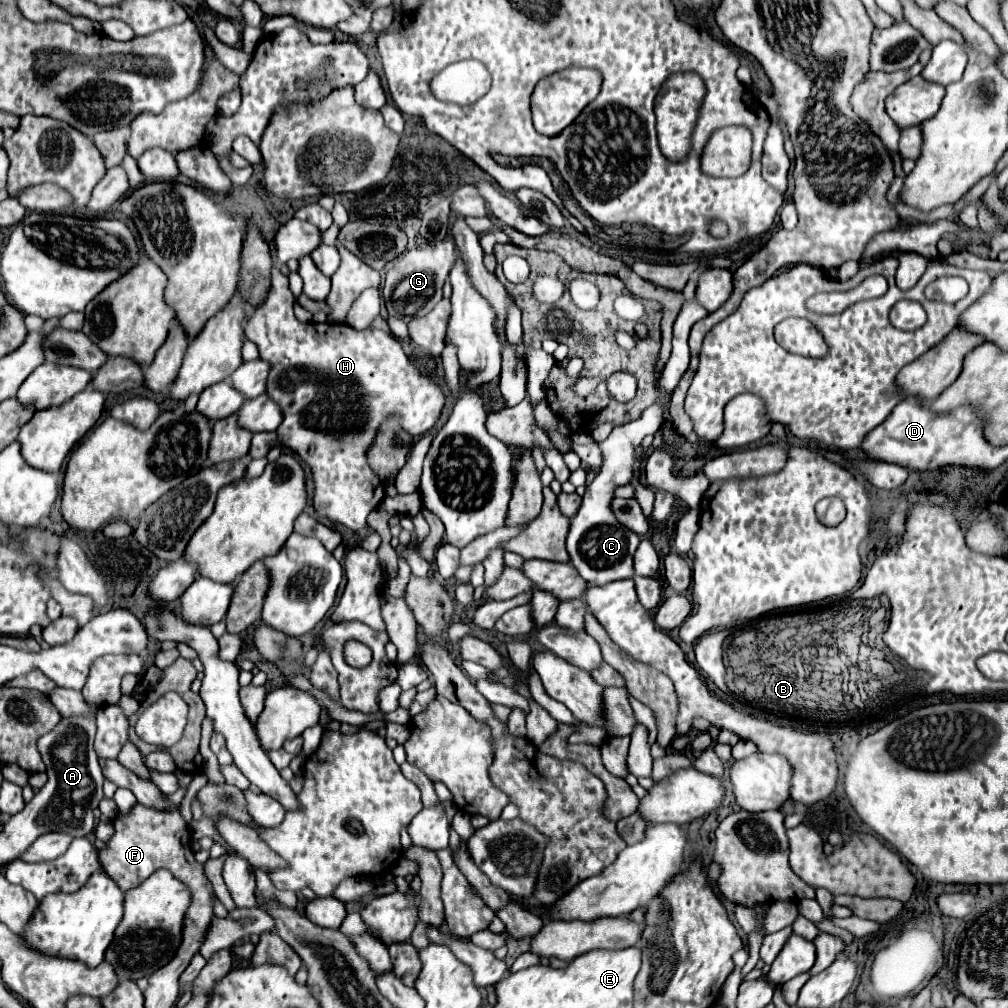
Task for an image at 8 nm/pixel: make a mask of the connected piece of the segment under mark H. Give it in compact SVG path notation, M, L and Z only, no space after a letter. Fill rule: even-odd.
M272 266L270 286L268 286L268 292L266 292L266 296L264 296L264 302L252 312L252 316L248 318L246 328L244 328L244 330L246 330L246 338L252 340L252 342L258 346L260 358L266 360L266 362L272 362L272 370L270 370L270 376L268 376L268 390L266 390L266 392L270 394L270 398L274 398L274 400L280 404L282 414L284 414L284 420L282 420L282 424L278 426L276 434L278 434L280 444L284 444L284 446L292 448L294 452L298 452L298 456L312 468L312 474L314 474L314 508L316 508L316 512L318 512L320 516L330 518L332 522L344 524L346 528L366 528L366 526L368 526L368 524L366 524L368 514L384 500L384 484L380 482L380 478L376 476L376 472L370 468L368 456L366 456L368 448L370 448L370 446L374 444L374 440L376 440L376 434L378 434L378 430L380 430L380 426L382 426L382 420L388 420L388 418L396 416L396 418L400 418L400 426L402 426L410 436L418 438L420 434L426 434L426 432L430 432L430 430L434 428L434 424L436 424L436 420L438 420L438 416L440 416L440 412L442 412L442 408L444 408L446 396L444 396L444 392L440 390L440 386L436 386L428 376L424 376L424 374L418 370L418 366L416 366L414 362L408 360L408 354L404 352L402 344L398 344L398 340L392 338L388 332L378 330L378 328L354 330L354 328L350 328L348 324L330 324L330 322L324 322L324 324L306 322L306 324L302 324L302 322L296 320L292 306L294 306L294 296L292 296L292 292L290 292L290 288L288 288L288 278L286 278L276 266Z

